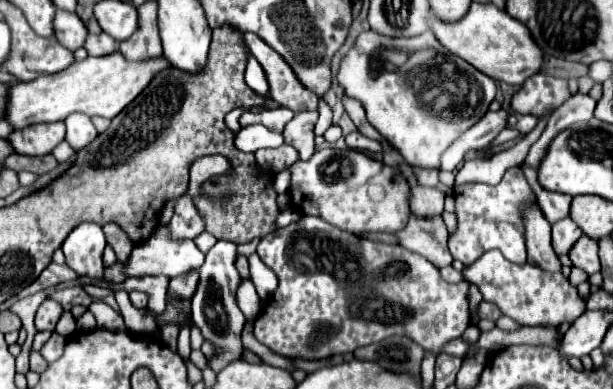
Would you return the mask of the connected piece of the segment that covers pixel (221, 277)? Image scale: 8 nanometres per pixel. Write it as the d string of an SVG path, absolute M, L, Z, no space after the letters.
M218 240L212 250L206 254L206 264L200 268L200 280L198 280L198 288L192 296L192 322L196 326L200 326L202 336L206 340L210 340L212 344L216 344L222 352L212 358L208 362L208 366L218 372L222 370L228 362L240 358L242 352L242 342L240 342L240 334L242 334L242 326L244 326L244 314L240 312L238 304L236 304L236 290L242 282L238 268L236 268L236 244L234 242L224 242Z

